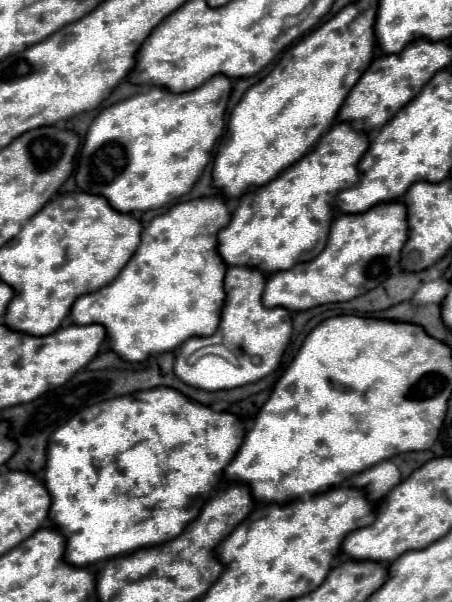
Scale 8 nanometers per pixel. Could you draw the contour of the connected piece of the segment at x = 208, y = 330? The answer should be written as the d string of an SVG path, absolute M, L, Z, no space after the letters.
M215 194L215 196L207 196L207 198L197 198L197 200L179 202L179 204L171 206L167 212L155 216L155 218L145 226L145 230L141 232L141 244L139 244L135 256L129 260L129 264L119 272L119 276L117 276L111 284L99 288L97 292L79 296L79 298L75 300L75 304L73 304L73 308L71 308L71 320L73 320L75 324L101 324L101 326L105 326L107 336L109 336L109 346L111 346L121 358L125 358L125 360L129 360L129 362L141 362L141 360L145 360L145 358L149 358L149 356L175 350L175 348L181 346L189 336L211 336L211 334L217 330L217 324L219 324L219 320L221 320L221 308L223 308L223 304L225 304L225 284L223 284L223 280L225 280L225 272L227 272L227 264L223 262L223 258L221 258L221 254L219 254L219 248L217 248L217 246L219 246L219 244L217 244L217 234L219 234L221 228L225 228L225 224L229 224L229 220L231 220L231 212L229 212L229 208L227 208L227 200L225 200L223 196L217 196L217 194Z

